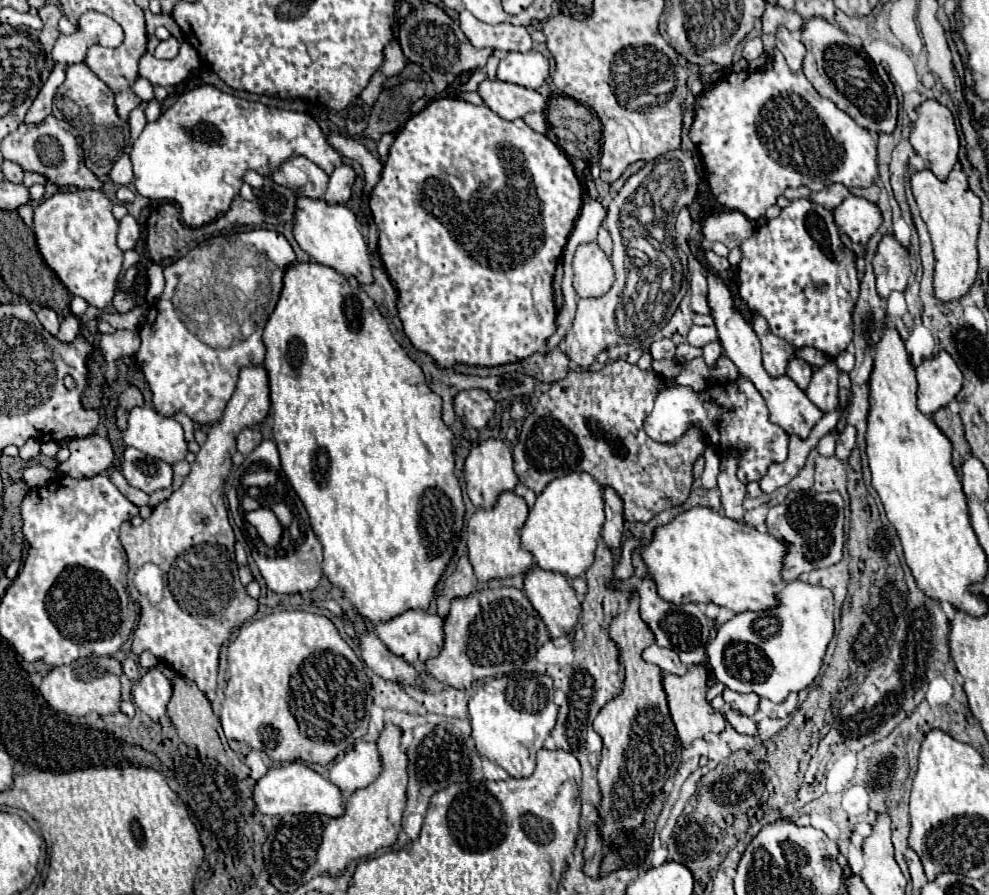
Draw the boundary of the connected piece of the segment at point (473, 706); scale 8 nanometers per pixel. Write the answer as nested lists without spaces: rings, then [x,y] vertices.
[[[502,676],[482,684],[468,702],[476,750],[502,766],[510,776],[524,778],[534,772],[536,752],[556,724],[554,686],[550,676]]]

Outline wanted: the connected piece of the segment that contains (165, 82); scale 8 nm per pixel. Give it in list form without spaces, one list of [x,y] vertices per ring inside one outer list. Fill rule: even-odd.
[[[182,42],[180,54],[172,60],[158,60],[146,52],[138,64],[138,76],[146,78],[152,86],[172,88],[182,84],[188,78],[188,74],[198,66],[200,66],[198,52],[188,42]]]

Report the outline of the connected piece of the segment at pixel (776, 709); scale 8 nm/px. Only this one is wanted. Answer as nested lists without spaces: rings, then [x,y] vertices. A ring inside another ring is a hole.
[[[792,692],[784,702],[774,704],[770,700],[760,700],[760,710],[768,716],[768,718],[786,718],[794,708],[798,706],[798,694]]]

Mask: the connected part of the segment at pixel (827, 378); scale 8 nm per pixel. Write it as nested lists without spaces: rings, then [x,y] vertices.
[[[828,360],[812,374],[810,386],[804,392],[822,412],[838,408],[838,368],[834,360]]]

